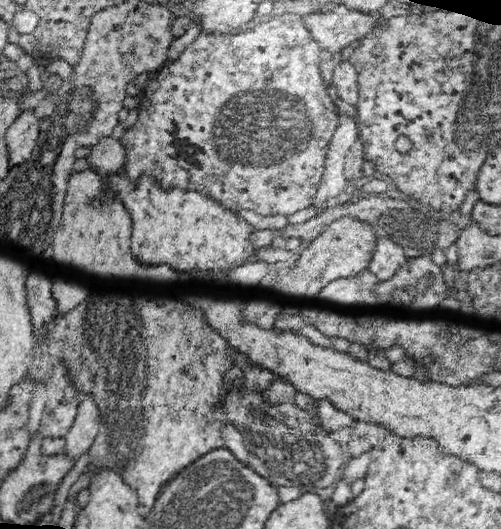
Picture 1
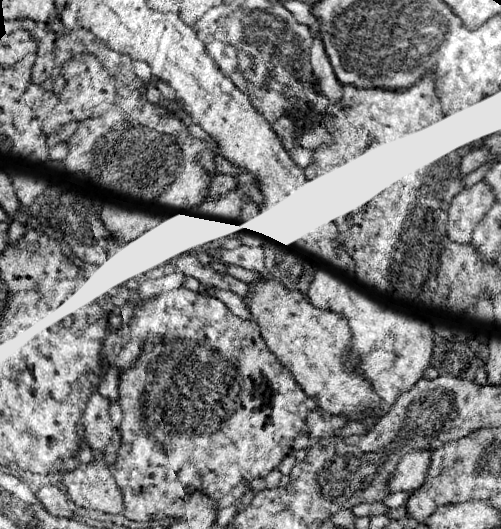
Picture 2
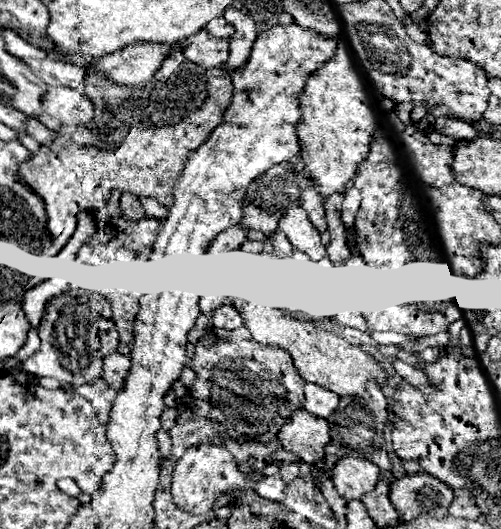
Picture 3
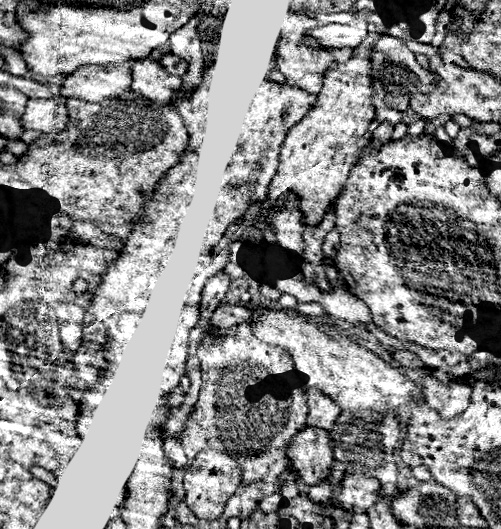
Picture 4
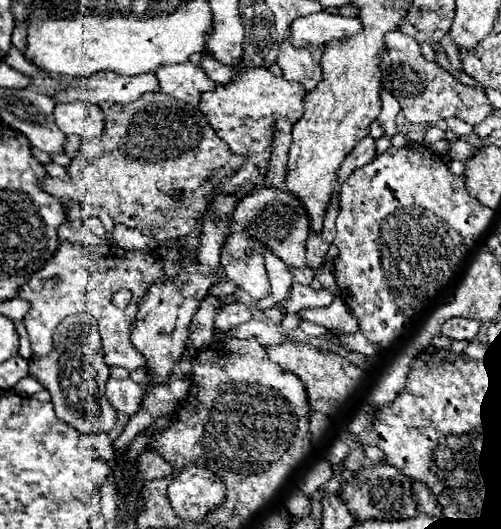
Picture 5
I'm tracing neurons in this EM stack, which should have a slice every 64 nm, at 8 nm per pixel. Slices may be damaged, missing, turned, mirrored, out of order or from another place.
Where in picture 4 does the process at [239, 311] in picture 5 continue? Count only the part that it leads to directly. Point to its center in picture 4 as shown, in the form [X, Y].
[234, 297]

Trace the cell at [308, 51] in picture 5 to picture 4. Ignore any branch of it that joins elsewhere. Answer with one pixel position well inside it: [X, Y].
[306, 63]

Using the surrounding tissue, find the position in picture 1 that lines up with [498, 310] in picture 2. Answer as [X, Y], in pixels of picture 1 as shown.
[31, 348]

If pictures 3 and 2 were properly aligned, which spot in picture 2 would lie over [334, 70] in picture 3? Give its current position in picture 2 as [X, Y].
[360, 379]

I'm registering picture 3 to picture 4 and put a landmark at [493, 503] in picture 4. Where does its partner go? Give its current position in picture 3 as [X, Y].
[492, 494]

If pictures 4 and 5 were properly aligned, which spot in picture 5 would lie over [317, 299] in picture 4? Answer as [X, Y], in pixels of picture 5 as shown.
[323, 319]

